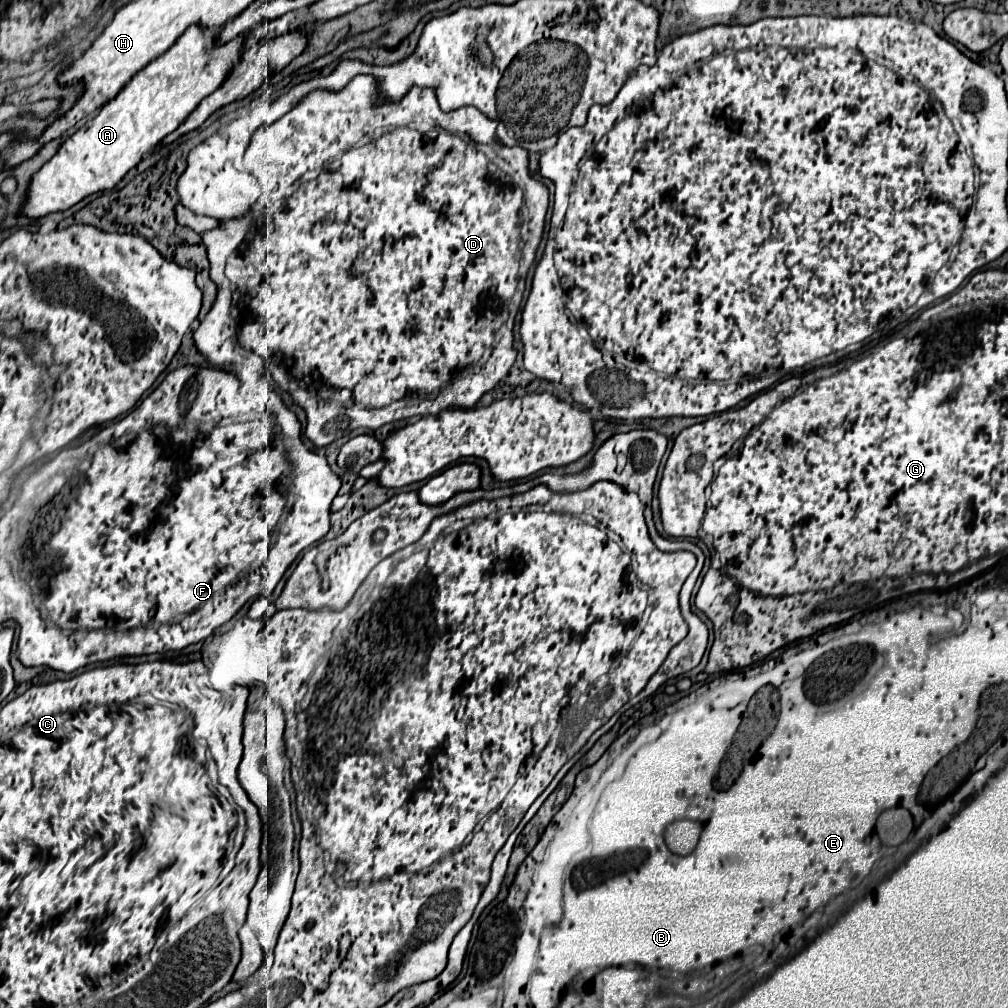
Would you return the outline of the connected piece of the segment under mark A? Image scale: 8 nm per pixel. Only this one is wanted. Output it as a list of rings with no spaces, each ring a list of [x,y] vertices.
[[[189,26],[165,54],[143,68],[143,72],[137,72],[107,106],[87,118],[81,128],[61,144],[59,152],[33,176],[29,200],[21,212],[39,218],[49,212],[67,210],[89,194],[115,188],[147,152],[179,128],[205,96],[219,88],[221,80],[225,80],[239,62],[247,36],[249,32],[215,46],[217,36],[209,36],[207,28]]]

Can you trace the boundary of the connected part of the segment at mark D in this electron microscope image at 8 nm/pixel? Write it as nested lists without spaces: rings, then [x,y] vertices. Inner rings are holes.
[[[357,74],[343,90],[337,90],[337,92],[321,90],[321,88],[313,90],[307,96],[303,96],[283,118],[279,118],[277,122],[273,122],[269,126],[261,126],[253,134],[251,144],[245,152],[245,168],[257,176],[259,186],[263,190],[259,200],[245,214],[247,224],[243,224],[243,216],[231,218],[231,220],[221,220],[217,228],[201,234],[205,246],[207,246],[209,262],[211,262],[211,280],[217,284],[217,298],[215,298],[213,308],[205,316],[205,322],[193,332],[195,348],[205,358],[207,364],[211,362],[211,366],[227,366],[227,370],[231,370],[241,381],[241,390],[249,389],[252,384],[250,379],[246,379],[246,367],[243,369],[243,365],[235,361],[235,356],[245,356],[243,348],[261,356],[263,360],[275,360],[279,366],[283,366],[289,376],[287,392],[291,394],[293,402],[297,406],[301,406],[307,414],[305,436],[317,448],[327,446],[327,444],[351,434],[359,426],[377,430],[389,422],[397,422],[397,420],[411,418],[411,416],[437,414],[439,410],[447,410],[451,406],[473,408],[485,392],[493,390],[495,384],[509,374],[509,370],[517,358],[517,350],[513,346],[513,327],[520,306],[512,304],[509,317],[509,302],[517,290],[521,293],[525,291],[528,270],[535,263],[535,260],[521,258],[521,252],[519,252],[521,235],[523,248],[523,242],[529,232],[527,226],[531,226],[531,238],[537,238],[537,246],[539,246],[543,240],[543,232],[545,232],[545,214],[549,208],[549,188],[541,180],[535,180],[529,174],[529,152],[527,150],[520,146],[511,148],[511,146],[505,146],[499,142],[499,138],[496,138],[498,121],[487,118],[472,106],[462,107],[449,113],[439,110],[433,88],[413,86],[399,102],[383,100],[377,104],[377,100],[379,100],[379,80],[371,74]],[[463,132],[469,134],[471,140],[463,140],[459,136]],[[231,294],[233,294],[233,302],[231,302],[233,316],[229,316],[229,296]]]

